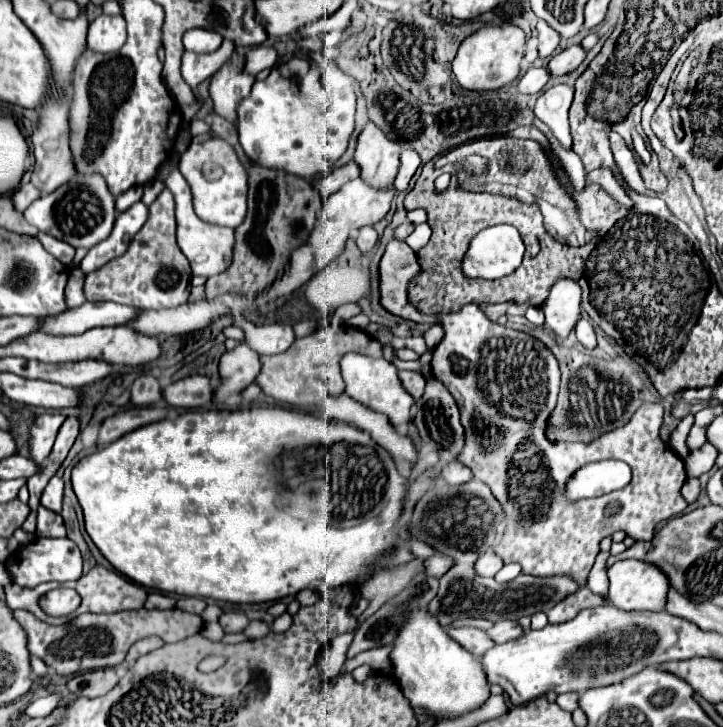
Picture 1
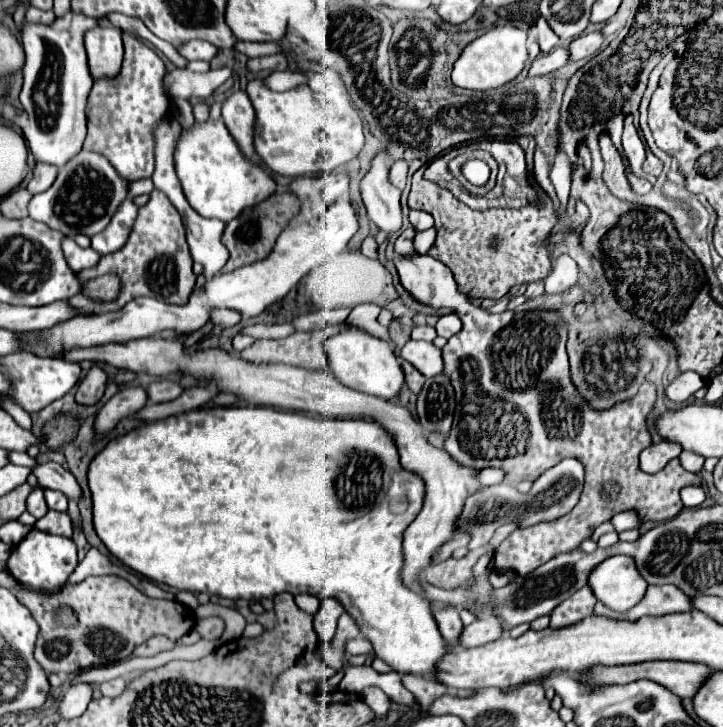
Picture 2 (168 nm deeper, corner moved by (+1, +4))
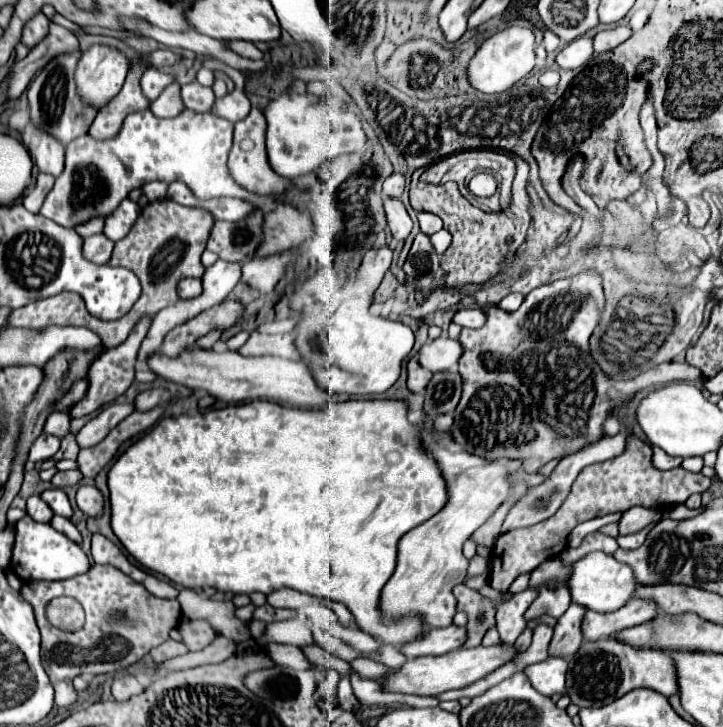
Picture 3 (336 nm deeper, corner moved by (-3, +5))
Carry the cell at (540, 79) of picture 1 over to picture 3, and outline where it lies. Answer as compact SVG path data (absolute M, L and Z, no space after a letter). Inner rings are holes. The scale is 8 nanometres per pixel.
M585 35L571 41L563 51L559 51L555 63L561 69L575 69L579 65L585 65L591 57L593 57L593 39Z

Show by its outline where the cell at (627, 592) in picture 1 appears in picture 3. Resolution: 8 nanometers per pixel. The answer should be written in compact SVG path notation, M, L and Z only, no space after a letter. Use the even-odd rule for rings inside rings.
M595 551L583 557L581 561L573 563L569 589L571 589L573 603L579 603L591 611L607 613L607 611L617 611L625 603L629 603L629 599L633 597L633 591L637 591L637 579L633 575L633 569L627 563L617 561L613 555Z

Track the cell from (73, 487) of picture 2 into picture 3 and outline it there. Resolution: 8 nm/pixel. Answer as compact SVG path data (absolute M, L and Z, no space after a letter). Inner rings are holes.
M79 485L77 507L89 517L101 515L101 511L103 511L103 495L101 495L101 491L95 485Z

